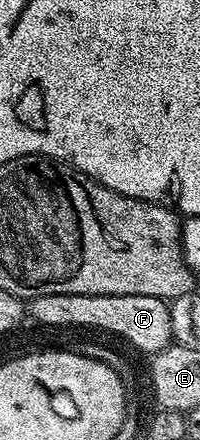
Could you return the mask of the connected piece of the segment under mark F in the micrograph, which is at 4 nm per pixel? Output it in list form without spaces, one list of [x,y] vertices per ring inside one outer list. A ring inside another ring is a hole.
[[[40,295],[27,307],[28,314],[37,318],[36,322],[54,329],[60,327],[94,327],[97,331],[106,331],[109,335],[118,335],[126,339],[133,347],[146,351],[149,357],[173,343],[171,313],[169,303],[159,297],[139,297],[138,295]]]

